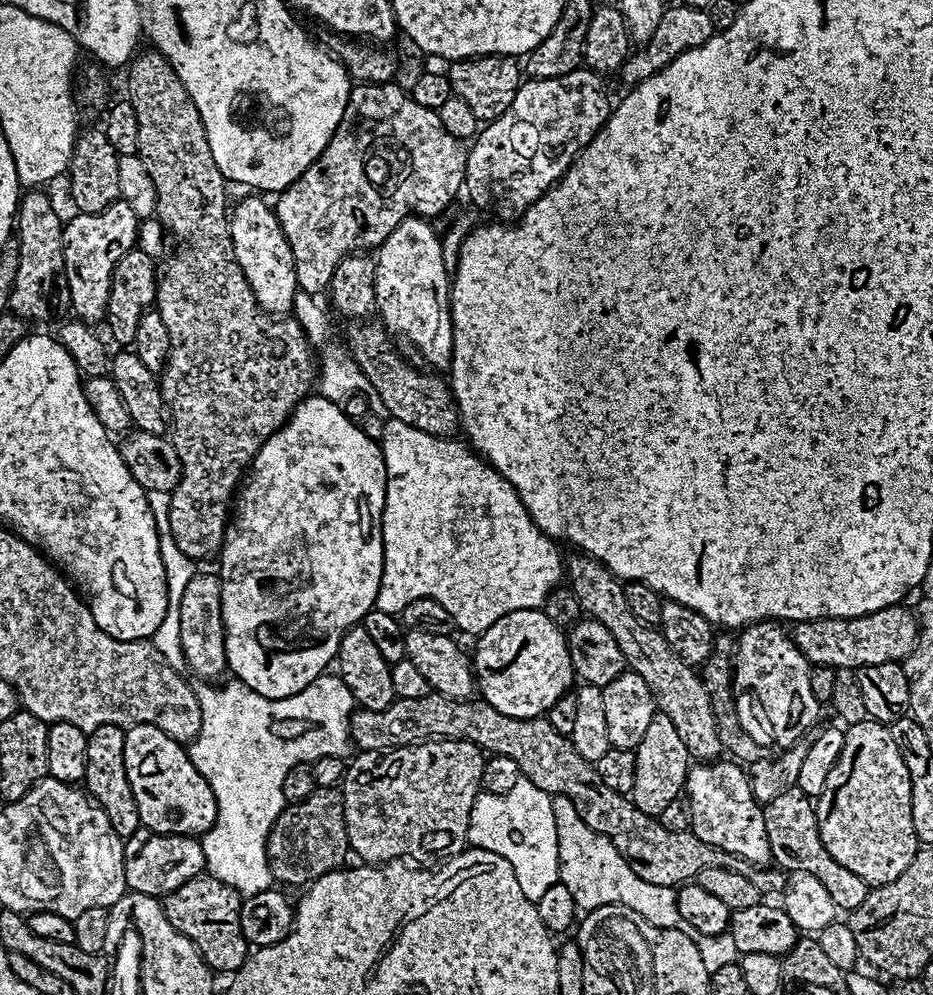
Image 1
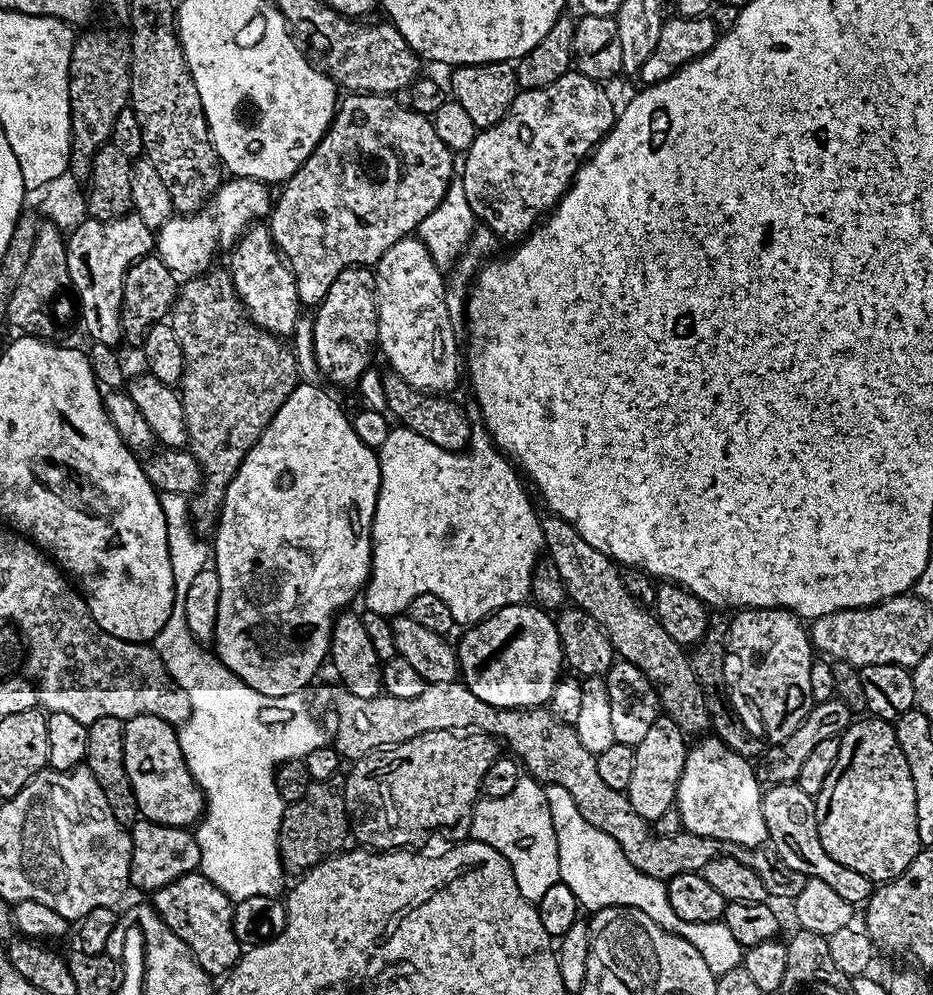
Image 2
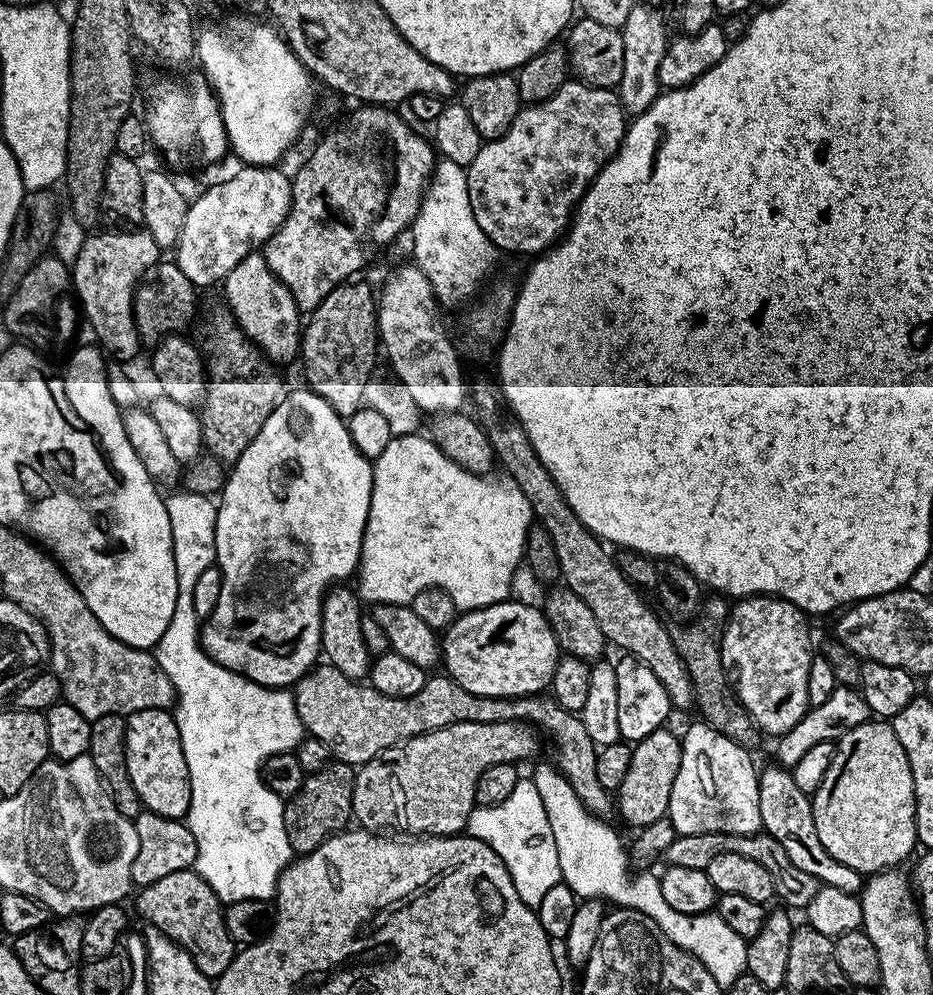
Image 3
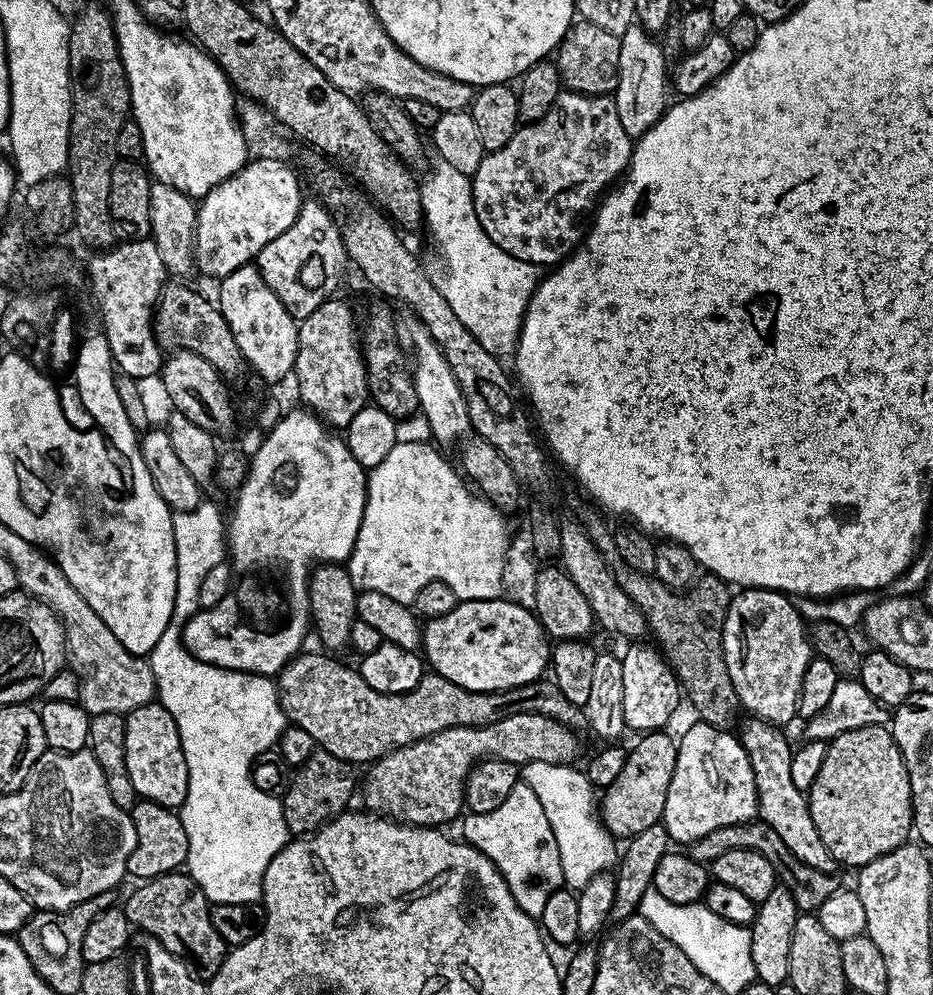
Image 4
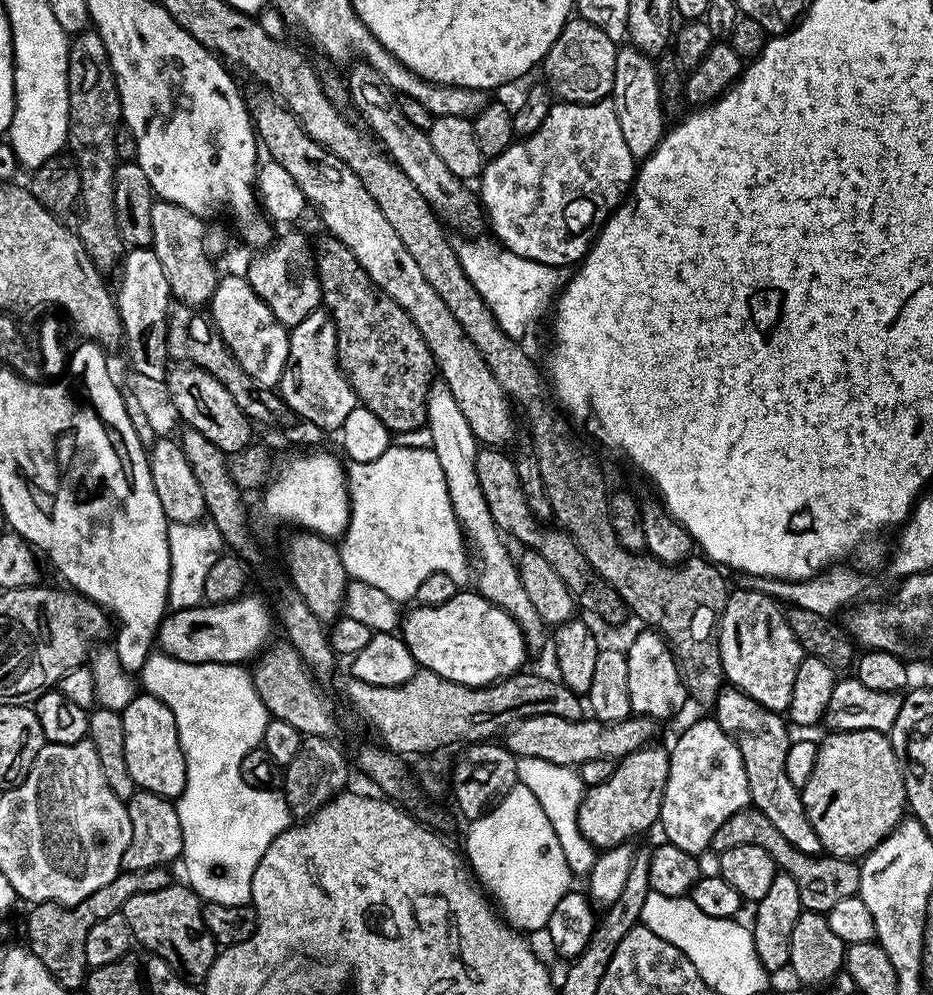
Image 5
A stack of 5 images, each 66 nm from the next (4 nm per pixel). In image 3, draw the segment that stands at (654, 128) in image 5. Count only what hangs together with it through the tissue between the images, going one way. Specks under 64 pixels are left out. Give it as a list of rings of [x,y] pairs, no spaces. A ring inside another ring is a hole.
[[[638,2],[621,28],[623,34],[623,64],[622,78],[619,80],[616,91],[620,95],[625,113],[637,116],[651,106],[660,93],[660,80],[657,78],[658,67],[668,45],[666,30],[661,16],[644,2]]]

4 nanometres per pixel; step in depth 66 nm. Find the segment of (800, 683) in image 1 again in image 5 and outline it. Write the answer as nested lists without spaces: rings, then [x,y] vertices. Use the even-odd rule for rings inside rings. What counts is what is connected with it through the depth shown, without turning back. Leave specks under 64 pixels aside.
[[[752,586],[729,591],[726,610],[720,615],[720,653],[725,681],[740,692],[745,692],[754,702],[770,710],[784,714],[790,706],[790,694],[794,694],[794,674],[805,658],[804,647],[794,638],[785,609],[772,597],[756,592]]]

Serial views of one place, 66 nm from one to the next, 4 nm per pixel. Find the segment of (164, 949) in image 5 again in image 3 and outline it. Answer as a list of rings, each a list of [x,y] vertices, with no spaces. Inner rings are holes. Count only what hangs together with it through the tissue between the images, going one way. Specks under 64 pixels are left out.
[[[187,868],[174,874],[166,874],[166,878],[158,878],[158,882],[143,885],[135,896],[136,912],[141,916],[141,921],[158,926],[158,930],[162,930],[166,938],[189,952],[194,958],[194,966],[198,966],[202,974],[218,978],[227,970],[236,956],[238,945],[226,930],[222,901],[195,870]]]

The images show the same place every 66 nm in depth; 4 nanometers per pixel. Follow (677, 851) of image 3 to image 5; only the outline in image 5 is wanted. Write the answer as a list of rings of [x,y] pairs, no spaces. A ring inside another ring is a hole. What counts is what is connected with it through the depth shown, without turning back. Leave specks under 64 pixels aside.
[[[749,806],[738,810],[738,814],[730,814],[730,818],[718,826],[718,834],[714,834],[712,839],[711,851],[719,854],[731,850],[733,846],[762,846],[762,850],[774,858],[777,869],[794,878],[803,911],[826,914],[837,902],[842,902],[842,898],[850,898],[860,891],[860,865],[855,859],[827,854],[811,856],[798,850],[798,846],[790,846],[784,835],[771,824],[770,818],[766,818],[766,814],[757,808]]]

